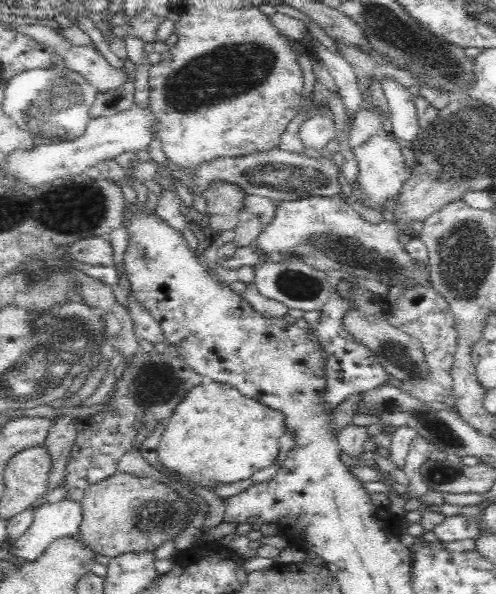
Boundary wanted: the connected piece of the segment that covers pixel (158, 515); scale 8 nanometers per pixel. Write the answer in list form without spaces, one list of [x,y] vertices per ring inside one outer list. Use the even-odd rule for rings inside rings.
[[[117,472],[89,486],[82,498],[82,520],[80,521],[80,541],[84,546],[96,554],[118,557],[126,552],[141,552],[159,548],[165,541],[173,541],[178,533],[183,531],[190,523],[193,512],[199,507],[192,500],[179,496],[171,486],[155,482],[151,477],[136,477],[135,475]]]

